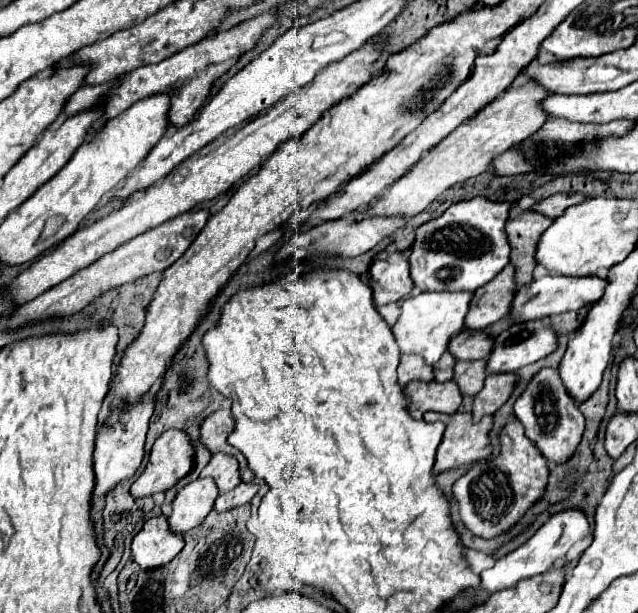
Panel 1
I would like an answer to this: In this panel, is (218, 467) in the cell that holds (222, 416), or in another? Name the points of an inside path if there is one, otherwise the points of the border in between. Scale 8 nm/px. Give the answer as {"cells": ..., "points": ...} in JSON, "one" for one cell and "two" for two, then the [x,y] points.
{"cells":"two","points":[[211,455],[215,455],[216,453],[227,453],[228,455],[232,455],[232,457],[235,457],[239,463],[239,472],[242,478],[242,482]]}

